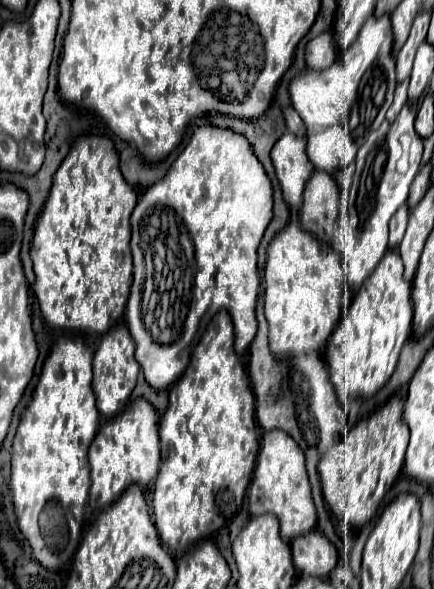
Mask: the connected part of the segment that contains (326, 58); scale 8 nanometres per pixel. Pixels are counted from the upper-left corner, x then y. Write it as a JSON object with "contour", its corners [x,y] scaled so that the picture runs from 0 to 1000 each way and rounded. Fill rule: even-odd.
{"contour":[[[760,53],[719,66],[705,80],[705,114],[719,121],[756,117],[774,104],[774,83],[760,70]]]}

